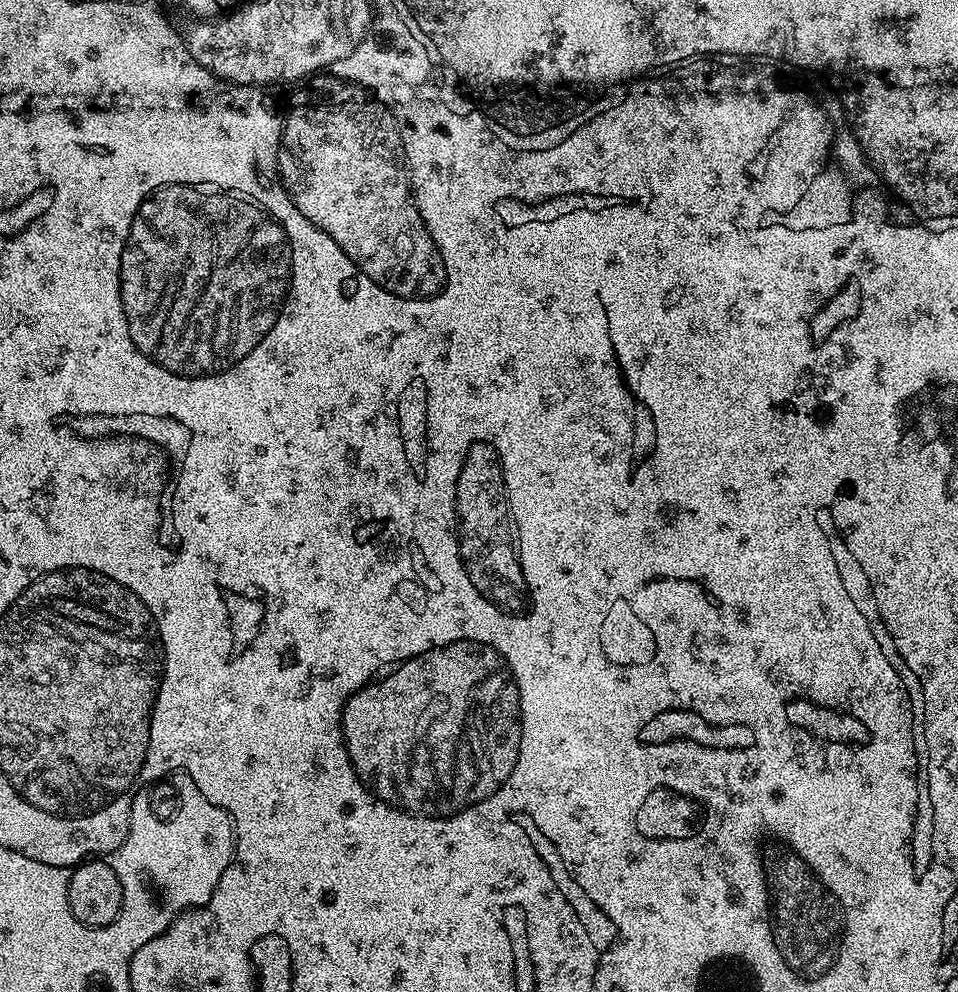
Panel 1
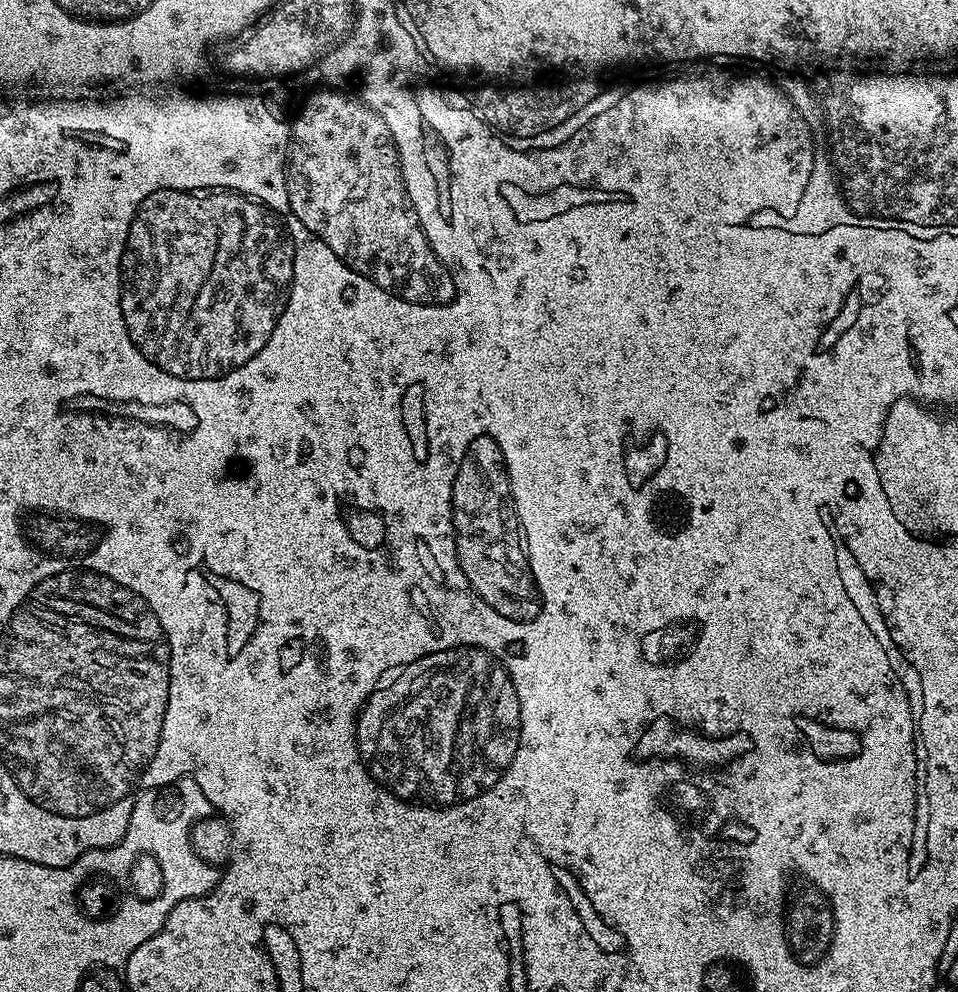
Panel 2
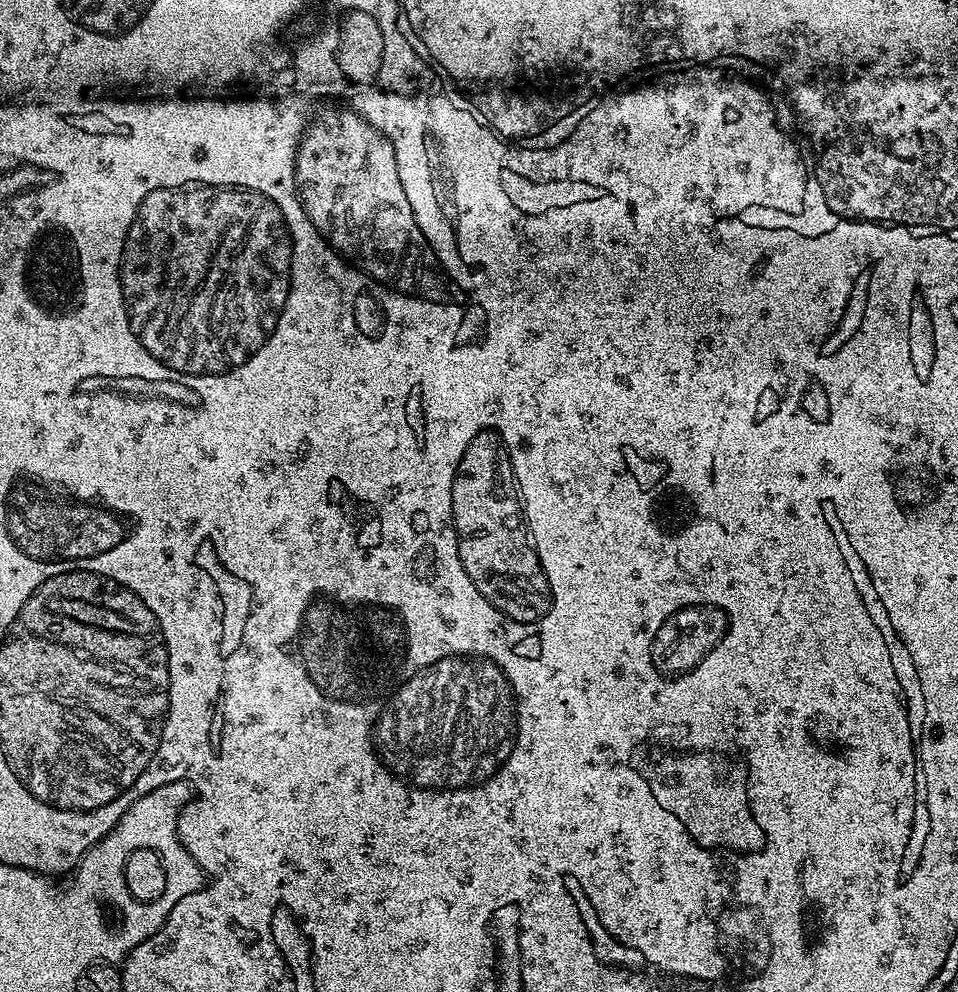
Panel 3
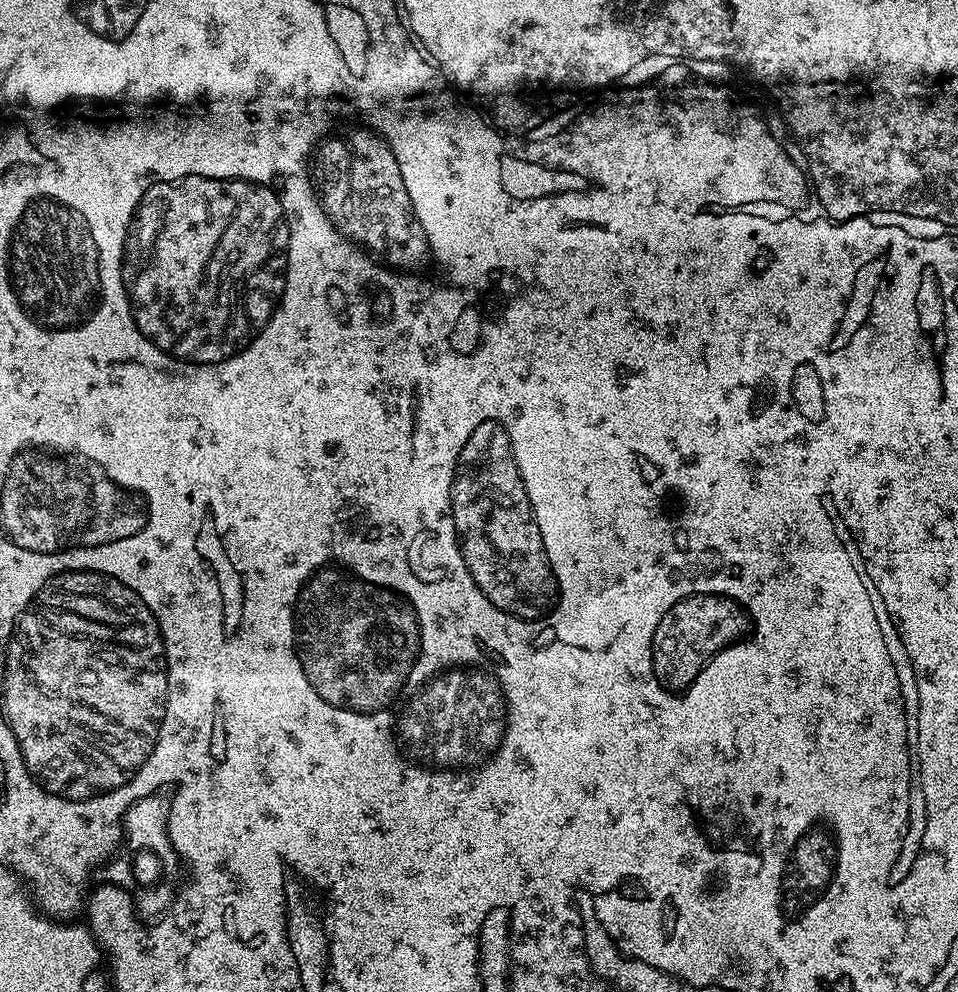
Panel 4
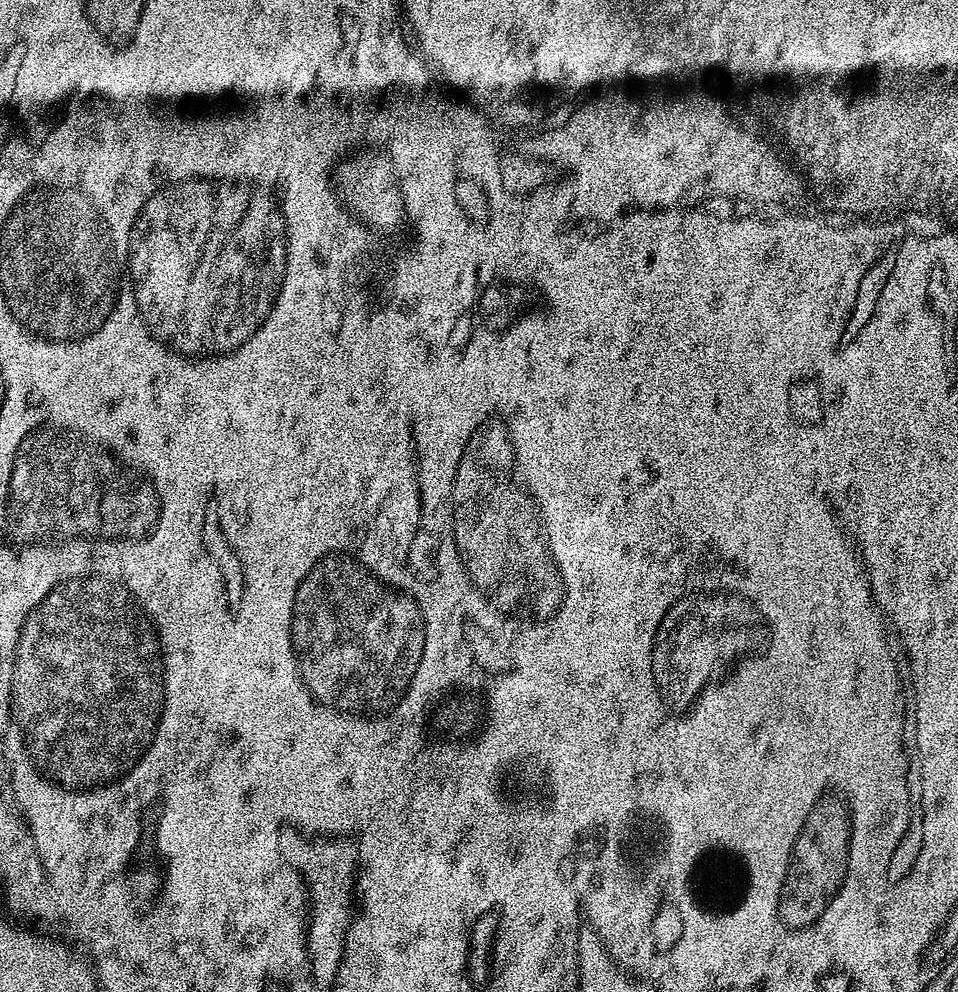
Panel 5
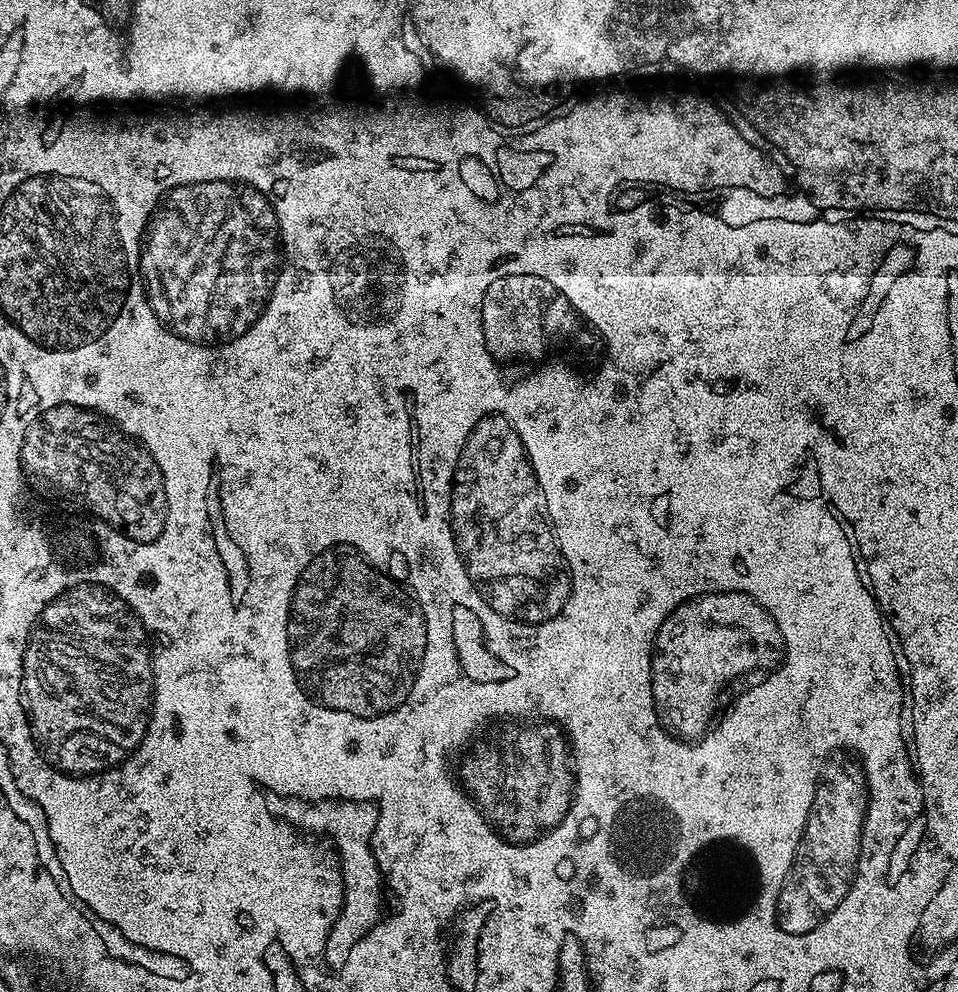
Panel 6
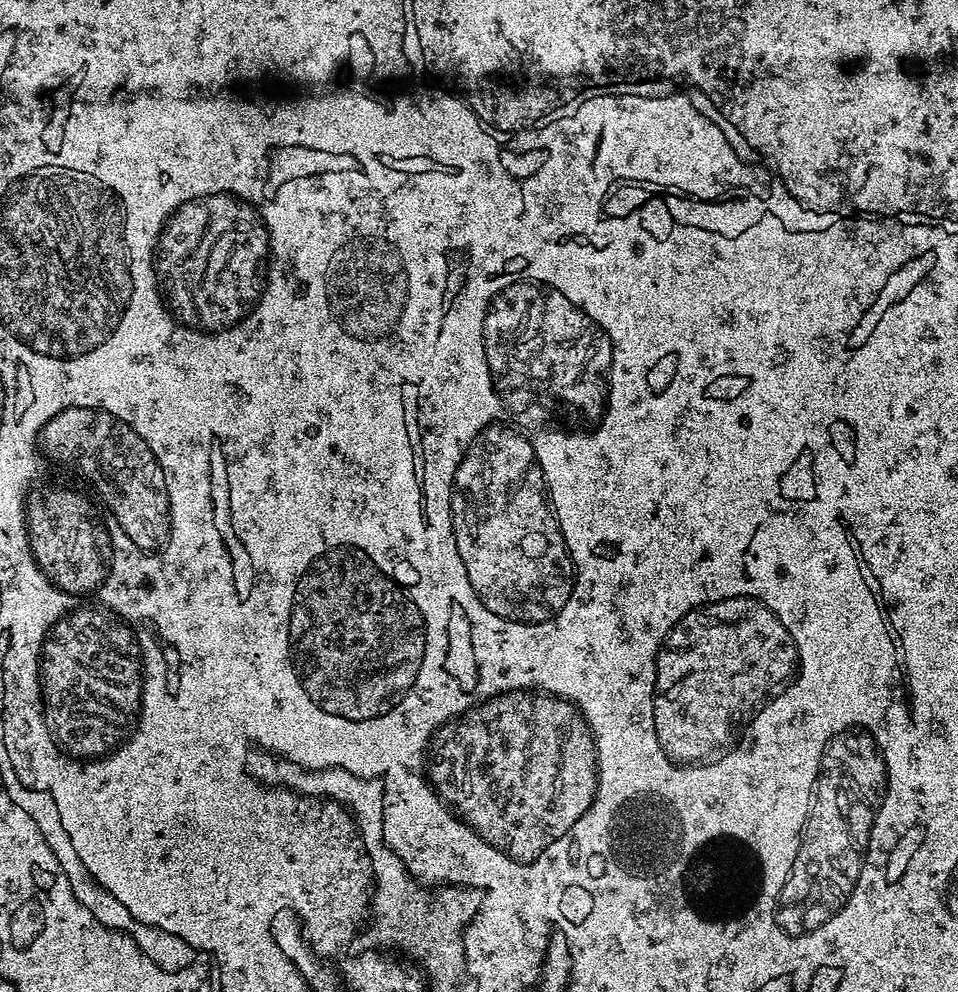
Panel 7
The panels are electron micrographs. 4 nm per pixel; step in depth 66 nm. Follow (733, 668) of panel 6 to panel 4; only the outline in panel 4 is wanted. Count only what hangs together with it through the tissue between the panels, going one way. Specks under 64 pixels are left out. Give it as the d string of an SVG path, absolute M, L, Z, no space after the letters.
M688 596L674 605L654 630L652 673L669 690L689 688L709 656L745 637L749 628L750 618L737 601L726 596Z

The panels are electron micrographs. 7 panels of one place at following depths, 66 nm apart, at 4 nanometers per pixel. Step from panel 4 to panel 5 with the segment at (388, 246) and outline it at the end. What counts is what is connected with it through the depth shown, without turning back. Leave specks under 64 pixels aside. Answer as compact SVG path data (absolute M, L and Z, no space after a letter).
M360 150L352 155L341 159L334 168L334 188L343 207L373 233L394 231L400 223L405 223L406 217L400 181L396 179L392 163L387 155L376 150Z

